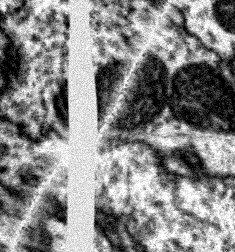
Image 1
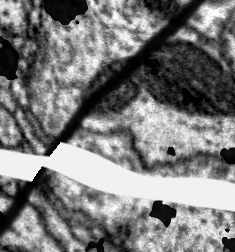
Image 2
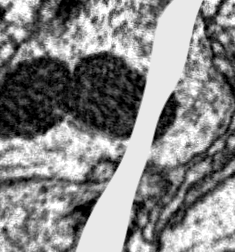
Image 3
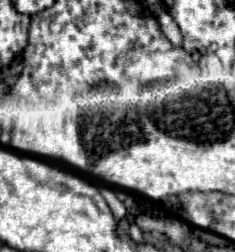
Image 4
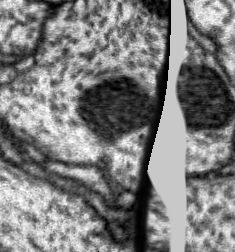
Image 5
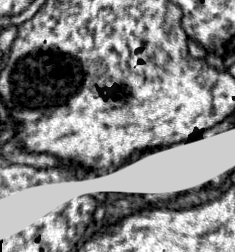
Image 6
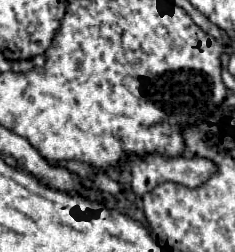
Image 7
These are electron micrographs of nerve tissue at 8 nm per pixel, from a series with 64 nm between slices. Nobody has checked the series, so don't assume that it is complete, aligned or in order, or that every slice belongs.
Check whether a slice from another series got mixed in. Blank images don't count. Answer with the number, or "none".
none

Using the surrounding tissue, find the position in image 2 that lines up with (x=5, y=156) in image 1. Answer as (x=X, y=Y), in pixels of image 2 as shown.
(x=37, y=149)

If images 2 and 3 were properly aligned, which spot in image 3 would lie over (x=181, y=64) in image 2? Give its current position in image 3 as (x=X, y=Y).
(x=35, y=86)

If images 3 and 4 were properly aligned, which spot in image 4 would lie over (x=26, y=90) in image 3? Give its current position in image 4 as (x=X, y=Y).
(x=203, y=102)

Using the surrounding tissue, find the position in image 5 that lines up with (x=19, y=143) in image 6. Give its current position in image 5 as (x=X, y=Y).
(x=210, y=157)

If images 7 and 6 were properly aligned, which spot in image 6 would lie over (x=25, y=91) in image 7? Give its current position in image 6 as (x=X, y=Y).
(x=207, y=84)

